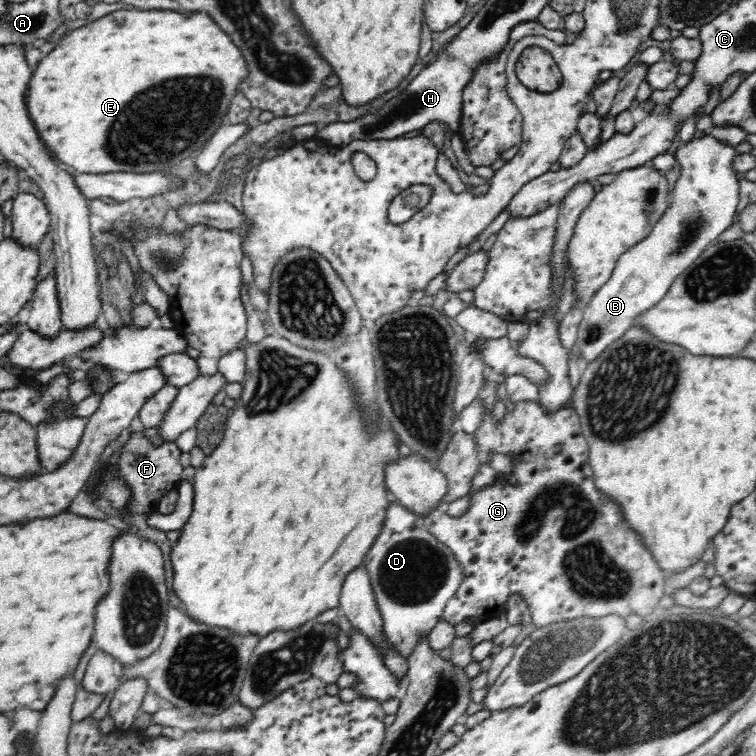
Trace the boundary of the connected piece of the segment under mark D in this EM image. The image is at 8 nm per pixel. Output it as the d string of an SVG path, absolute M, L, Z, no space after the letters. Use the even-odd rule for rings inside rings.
M390 498L383 515L384 520L379 533L361 564L368 571L373 595L383 622L380 629L383 644L389 644L395 654L408 660L414 648L427 638L438 622L443 621L445 606L464 580L464 569L462 569L462 563L454 556L454 551L448 545L438 541L438 538L426 528L424 519L414 515L396 499Z

